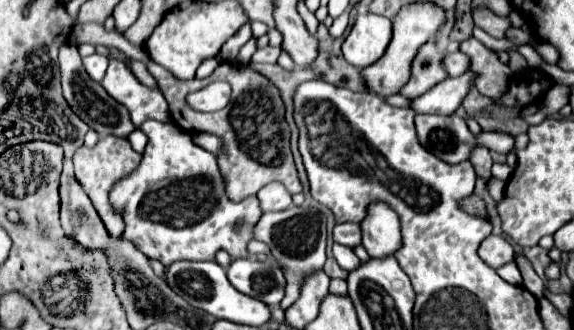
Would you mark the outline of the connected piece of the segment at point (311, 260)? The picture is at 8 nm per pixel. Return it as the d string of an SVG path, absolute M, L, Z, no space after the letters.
M291 206L281 212L265 212L257 222L255 238L269 244L271 254L281 262L285 270L287 290L285 298L281 300L281 310L285 312L299 298L299 286L305 274L319 270L325 264L325 214L313 206Z

